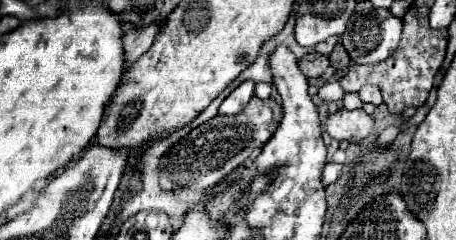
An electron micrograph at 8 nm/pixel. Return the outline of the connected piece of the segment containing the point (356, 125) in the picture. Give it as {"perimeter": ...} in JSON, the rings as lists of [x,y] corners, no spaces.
{"perimeter":[[[338,110],[332,116],[326,118],[322,130],[326,134],[330,134],[336,140],[348,140],[358,144],[360,140],[364,140],[374,128],[374,120],[372,116],[368,116],[364,110]]]}

